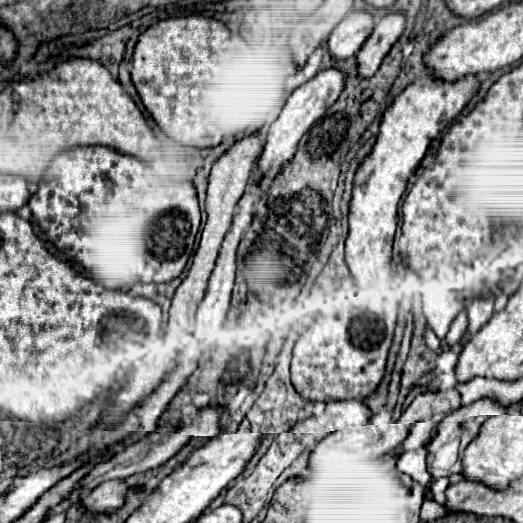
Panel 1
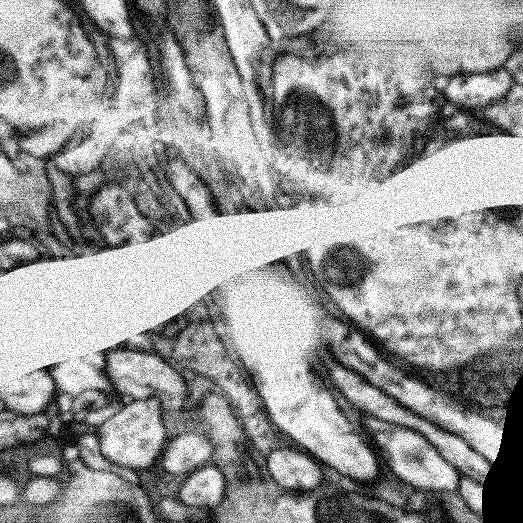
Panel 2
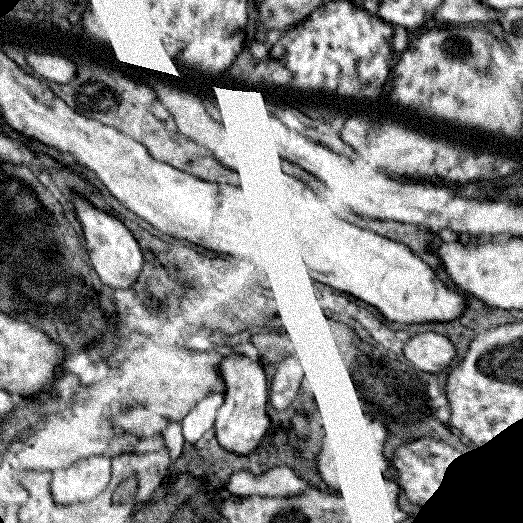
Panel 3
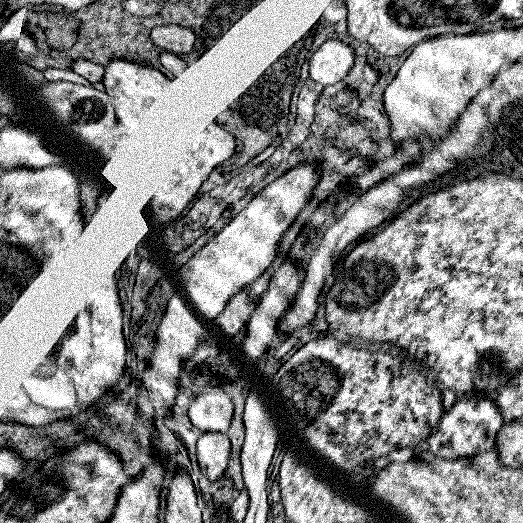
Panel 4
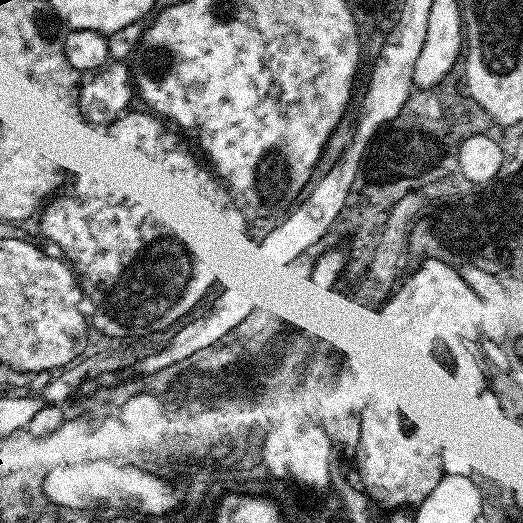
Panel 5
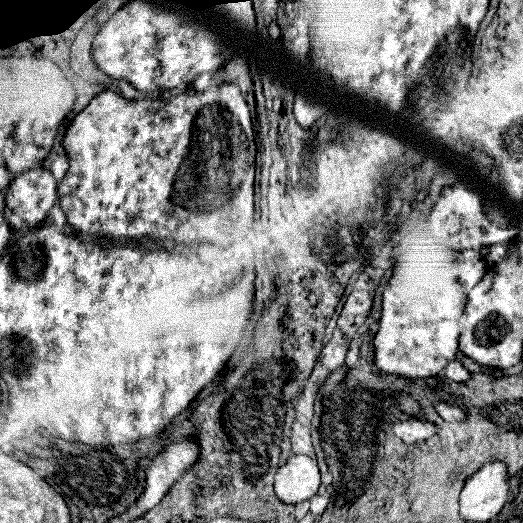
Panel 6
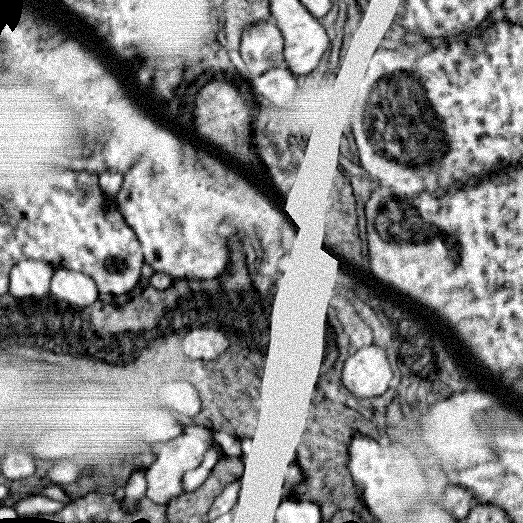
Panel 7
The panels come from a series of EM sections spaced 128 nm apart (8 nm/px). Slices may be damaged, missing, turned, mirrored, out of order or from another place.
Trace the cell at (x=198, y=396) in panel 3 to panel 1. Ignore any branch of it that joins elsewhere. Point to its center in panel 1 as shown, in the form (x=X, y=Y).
(x=364, y=439)

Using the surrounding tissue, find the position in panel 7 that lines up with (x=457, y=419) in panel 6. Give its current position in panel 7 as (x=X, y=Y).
(x=166, y=341)

